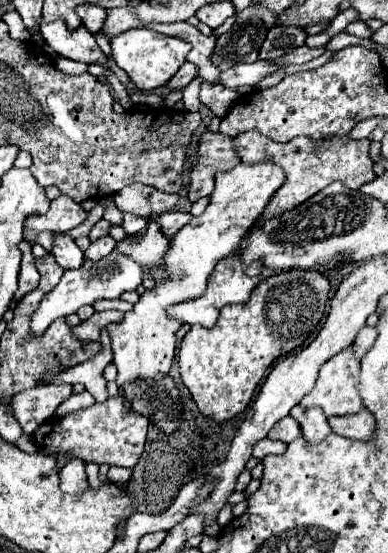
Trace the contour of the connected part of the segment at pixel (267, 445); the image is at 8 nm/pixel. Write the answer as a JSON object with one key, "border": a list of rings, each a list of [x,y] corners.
{"border":[[[263,438],[263,440],[259,440],[259,442],[255,444],[255,448],[253,448],[253,458],[263,460],[263,458],[269,456],[269,454],[283,454],[285,448],[287,448],[285,442],[277,442],[277,440],[271,440],[271,438]]]}

